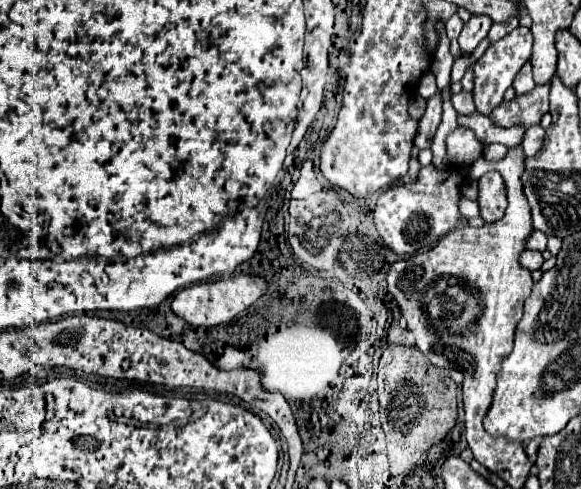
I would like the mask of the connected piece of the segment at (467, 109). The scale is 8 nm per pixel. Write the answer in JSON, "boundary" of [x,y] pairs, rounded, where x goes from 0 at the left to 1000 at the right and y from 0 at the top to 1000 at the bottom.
{"boundary":[[[797,184],[797,188],[790,188],[790,192],[780,192],[776,204],[780,204],[780,217],[783,217],[783,225],[787,225],[790,233],[807,237],[807,233],[818,229],[818,213],[814,213],[814,192],[811,192],[811,188],[800,188],[800,184]]]}

